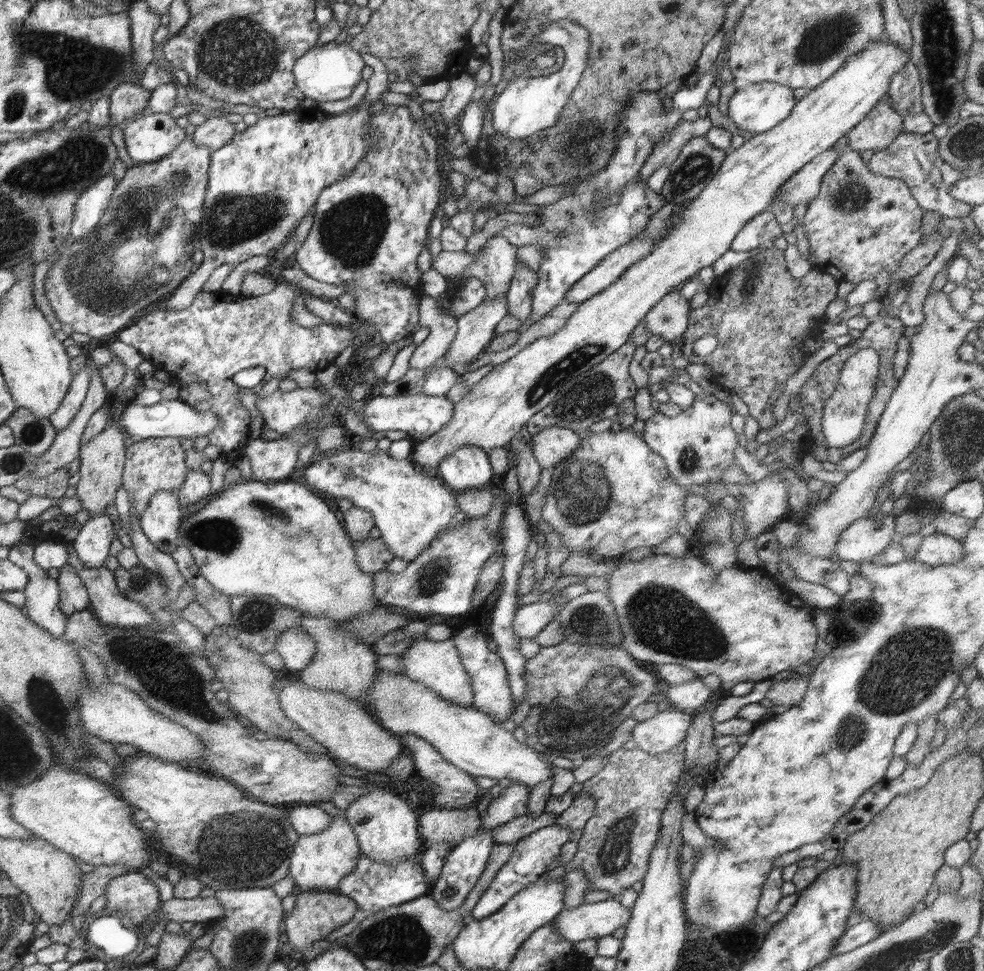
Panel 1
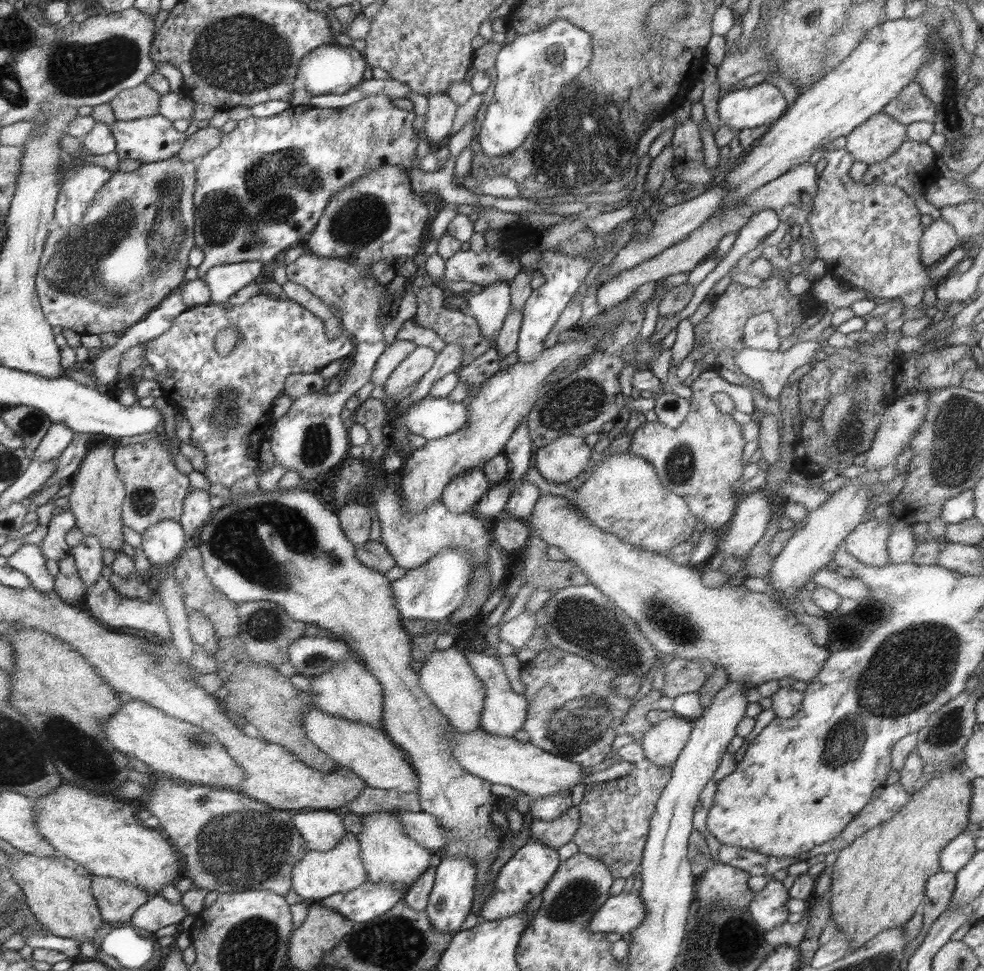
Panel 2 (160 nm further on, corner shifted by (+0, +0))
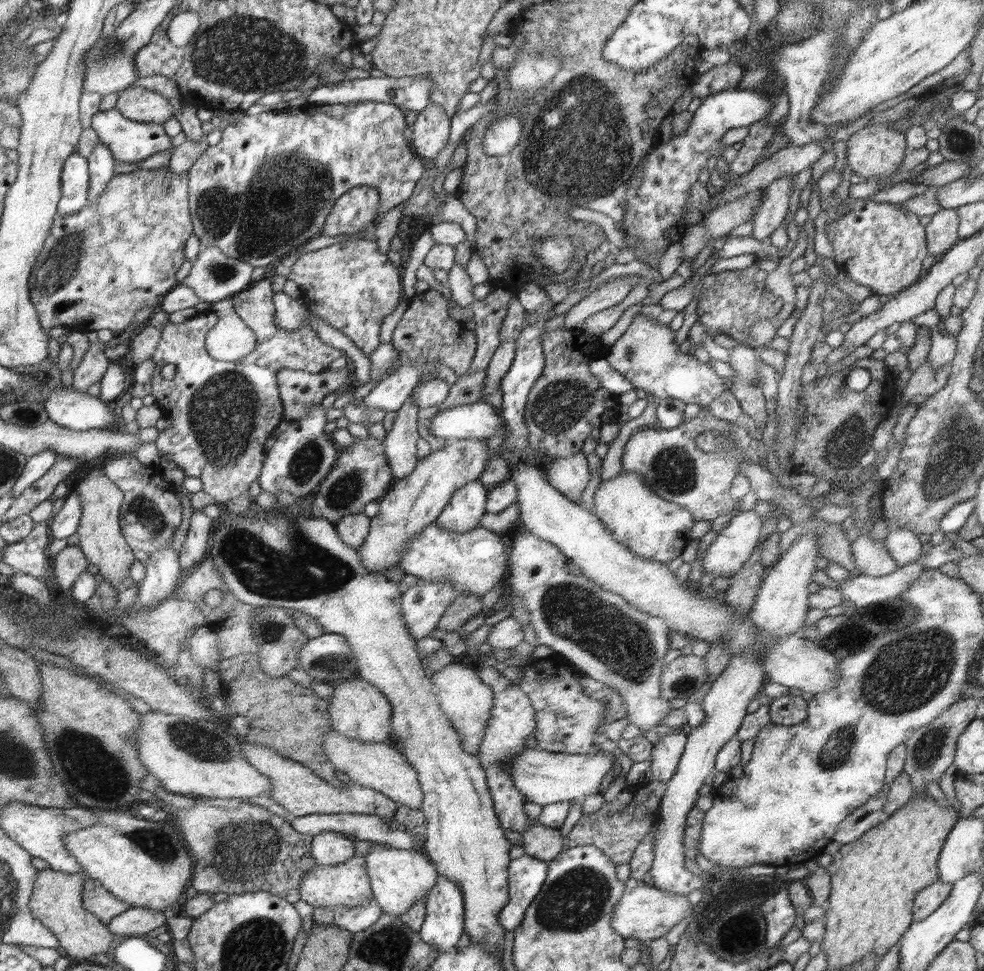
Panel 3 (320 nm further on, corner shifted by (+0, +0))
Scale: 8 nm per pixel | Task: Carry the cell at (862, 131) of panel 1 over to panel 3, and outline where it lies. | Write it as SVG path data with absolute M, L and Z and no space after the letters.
M889 123L865 126L849 136L846 144L847 165L863 180L896 173L908 147L904 133L892 128Z

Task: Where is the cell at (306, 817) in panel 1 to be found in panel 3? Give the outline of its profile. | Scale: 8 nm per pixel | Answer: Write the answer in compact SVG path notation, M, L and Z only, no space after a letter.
M321 832L313 837L312 856L316 864L340 865L356 855L356 842L342 832Z

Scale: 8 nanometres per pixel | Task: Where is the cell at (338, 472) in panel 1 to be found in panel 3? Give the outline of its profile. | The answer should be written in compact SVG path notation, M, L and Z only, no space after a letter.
M434 522L411 541L409 548L403 552L399 567L405 570L405 574L413 574L423 582L432 584L449 580L459 594L467 592L481 596L496 588L508 571L507 547L501 536L490 530L479 527L470 533L450 533Z

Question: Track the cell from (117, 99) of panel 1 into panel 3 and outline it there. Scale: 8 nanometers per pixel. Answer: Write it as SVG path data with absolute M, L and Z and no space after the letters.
M130 86L118 95L115 109L136 122L154 122L162 125L175 113L175 105L170 104L171 100L141 86Z

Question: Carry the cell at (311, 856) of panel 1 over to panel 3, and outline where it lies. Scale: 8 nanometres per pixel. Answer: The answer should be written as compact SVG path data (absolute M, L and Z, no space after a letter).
M354 855L352 859L346 860L346 863L340 865L323 866L315 864L314 869L310 869L301 882L301 899L305 900L314 909L318 907L344 906L348 909L354 909L364 905L366 901L373 898L372 879L369 878L363 856Z

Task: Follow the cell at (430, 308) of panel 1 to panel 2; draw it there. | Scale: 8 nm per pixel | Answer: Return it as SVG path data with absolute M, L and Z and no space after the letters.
M417 346L397 367L384 384L384 393L390 399L404 393L418 383L432 368L437 353L428 346Z

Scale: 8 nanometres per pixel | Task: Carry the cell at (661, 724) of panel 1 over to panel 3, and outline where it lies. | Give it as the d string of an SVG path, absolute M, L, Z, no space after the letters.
M671 732L653 745L651 764L648 770L656 781L667 782L674 776L678 761L687 743L687 733Z

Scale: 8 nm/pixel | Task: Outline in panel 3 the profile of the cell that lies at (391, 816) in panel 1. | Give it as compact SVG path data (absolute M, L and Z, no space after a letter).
M380 844L366 855L365 866L369 878L372 879L373 898L376 899L378 907L383 914L393 914L398 918L420 899L428 898L428 893L434 889L438 879L436 866L418 849L398 850Z

